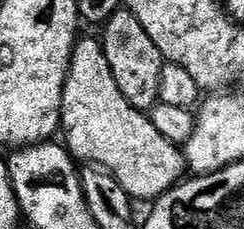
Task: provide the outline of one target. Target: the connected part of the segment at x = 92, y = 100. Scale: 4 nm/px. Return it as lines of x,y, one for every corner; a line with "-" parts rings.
79,39
75,43
74,53
70,55
70,73
66,76
66,85
62,91
60,125
61,131
66,131
65,147
75,161
82,163
83,160
86,166
97,166
116,178
116,182
120,182
120,186
124,186
124,190
135,201
153,202
183,179
188,168
183,149
164,138
164,134
156,130
153,119
147,113
132,107
128,98
120,94
120,86
116,86
116,78
112,78
105,47
97,39
94,40

